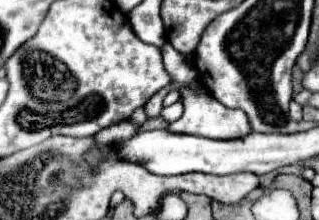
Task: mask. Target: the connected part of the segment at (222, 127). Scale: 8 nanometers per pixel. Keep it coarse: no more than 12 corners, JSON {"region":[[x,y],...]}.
{"region":[[185,88],[185,112],[168,130],[217,140],[251,132],[243,110]]}

